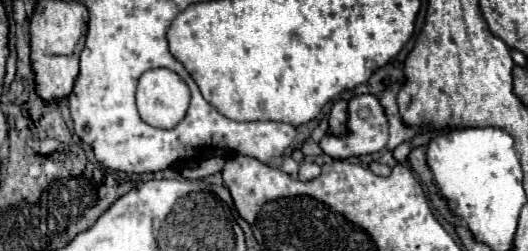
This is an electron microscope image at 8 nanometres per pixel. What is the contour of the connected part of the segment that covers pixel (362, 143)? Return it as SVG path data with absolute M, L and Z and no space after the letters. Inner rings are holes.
M363 94L349 100L349 118L347 118L347 134L335 136L325 134L319 142L321 150L331 158L349 158L361 154L373 154L385 148L389 140L389 124L383 112L383 106L377 98ZM369 108L369 116L361 118L359 110Z

